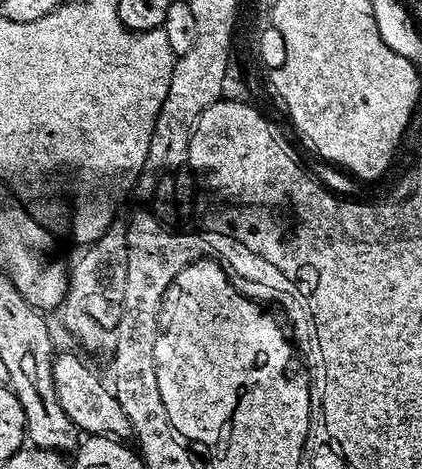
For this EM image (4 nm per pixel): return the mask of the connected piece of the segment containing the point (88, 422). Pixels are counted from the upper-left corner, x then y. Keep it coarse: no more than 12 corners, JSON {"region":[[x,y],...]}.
{"region":[[79,352],[52,358],[54,391],[81,434],[131,438],[115,392]]}

